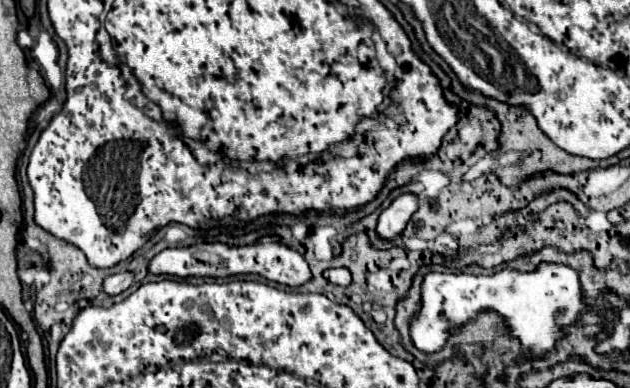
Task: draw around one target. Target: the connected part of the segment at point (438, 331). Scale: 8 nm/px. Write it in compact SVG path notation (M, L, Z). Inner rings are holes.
M541 262L533 272L519 272L519 270L513 270L513 268L505 268L501 272L483 274L483 276L429 272L429 274L423 276L423 282L421 282L419 304L421 304L421 308L409 324L409 334L411 334L415 348L425 352L425 354L433 354L433 352L443 350L443 346L445 346L445 342L451 334L455 334L467 322L473 322L479 316L479 312L493 310L503 318L505 326L509 328L509 336L517 338L519 344L521 344L521 350L525 354L529 354L533 360L539 360L541 356L553 352L555 344L563 338L565 328L577 324L581 314L589 310L589 306L583 300L579 272L571 266L555 264L555 262Z

